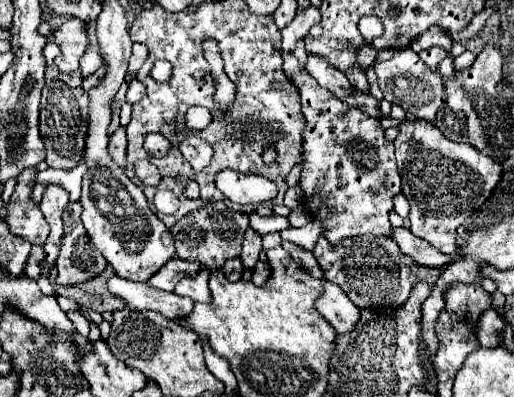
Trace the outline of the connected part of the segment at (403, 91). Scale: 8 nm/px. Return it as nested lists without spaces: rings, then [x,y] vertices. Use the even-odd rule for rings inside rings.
[[[406,47],[404,51],[396,51],[392,59],[376,63],[374,65],[376,71],[392,71],[392,79],[380,79],[378,75],[378,85],[384,93],[384,99],[390,103],[396,103],[400,107],[404,107],[404,111],[416,115],[416,117],[424,117],[434,121],[436,113],[440,111],[440,107],[446,103],[446,85],[444,79],[454,79],[456,77],[456,69],[452,65],[452,59],[446,57],[436,71],[432,71],[420,57],[418,53],[414,53],[410,47]]]

